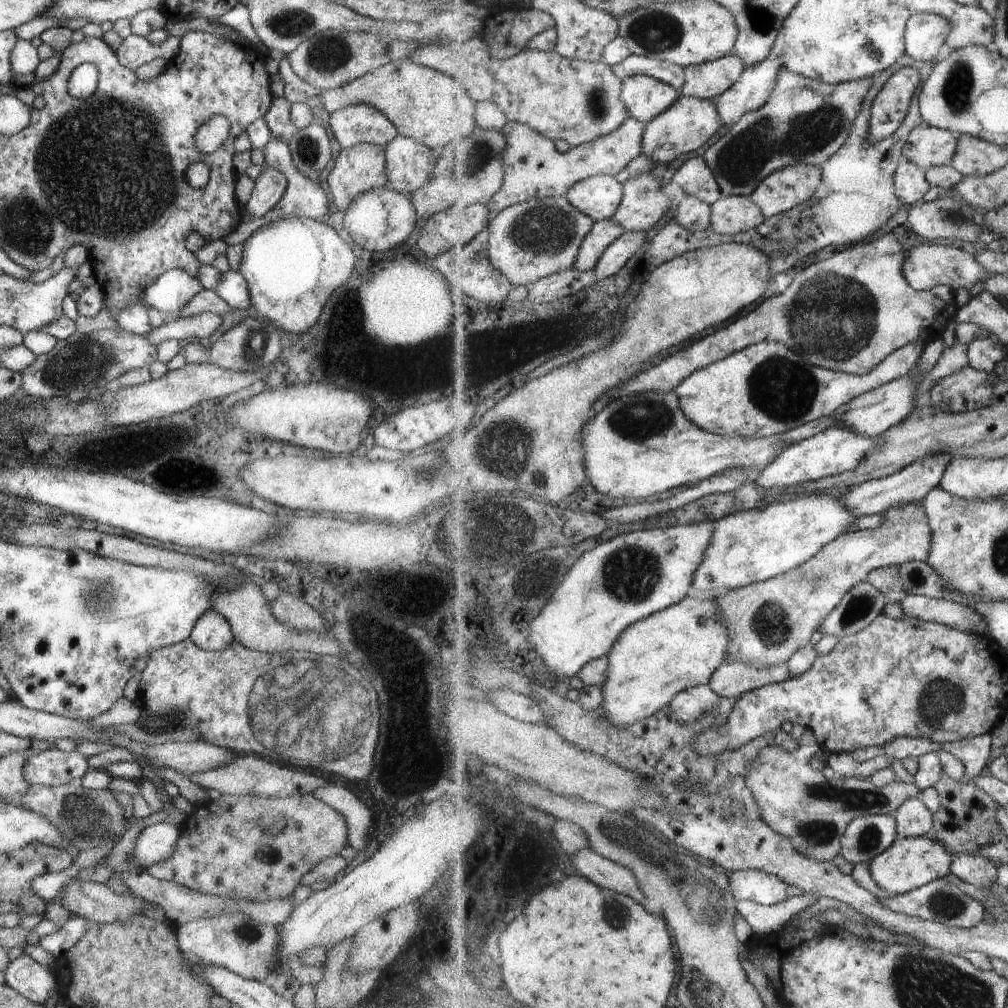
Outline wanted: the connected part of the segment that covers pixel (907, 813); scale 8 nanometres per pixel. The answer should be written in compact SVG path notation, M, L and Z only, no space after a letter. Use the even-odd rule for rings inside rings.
M919 797L905 801L894 813L898 824L898 838L917 838L932 834L934 814Z

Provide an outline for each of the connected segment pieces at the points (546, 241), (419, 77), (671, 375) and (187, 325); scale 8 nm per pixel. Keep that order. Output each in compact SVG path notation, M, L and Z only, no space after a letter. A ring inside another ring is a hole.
M567 196L545 197L544 199L531 199L526 203L513 205L500 212L489 226L489 256L492 263L496 265L505 276L509 277L514 285L529 286L546 276L573 269L577 262L579 251L584 240L593 230L596 222L587 216L581 209L575 208Z
M410 56L389 61L336 89L325 89L319 92L316 100L318 101L317 106L323 106L329 114L347 105L368 104L388 117L399 135L415 139L436 151L448 142L469 138L471 132L477 126L477 101L473 100L468 91L467 83L459 84L442 72L415 64Z
M879 234L873 237L873 240L853 245L853 248L841 252L829 262L819 262L807 268L793 280L793 284L790 284L784 293L765 300L752 312L727 327L697 340L687 348L677 350L675 354L663 358L659 364L633 376L627 384L621 384L617 388L619 390L617 398L625 399L625 396L643 394L651 390L662 393L671 392L694 372L765 341L781 341L818 367L862 377L879 367L888 356L908 344L928 344L941 338L945 328L951 322L955 322L960 309L955 302L955 293L947 285L937 285L928 291L915 290L902 270L910 248L894 234Z
M197 313L181 318L171 318L161 326L147 333L146 341L158 345L162 340L193 338L201 340L215 332L221 323L221 316L215 313Z

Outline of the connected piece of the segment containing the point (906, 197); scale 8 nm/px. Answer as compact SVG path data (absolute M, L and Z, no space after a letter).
M907 158L900 160L900 167L894 176L894 184L896 185L897 196L907 208L910 208L911 204L923 200L932 186L925 170Z

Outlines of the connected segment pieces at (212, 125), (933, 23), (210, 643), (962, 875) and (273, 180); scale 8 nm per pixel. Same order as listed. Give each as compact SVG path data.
M215 115L204 120L193 135L193 144L200 153L209 154L215 152L230 131L230 122L225 115Z
M917 13L908 20L906 54L918 61L932 61L948 42L952 26L944 16L935 13Z
M209 609L194 622L188 639L197 648L215 652L224 649L233 640L233 636L227 621Z
M963 853L952 862L951 873L974 887L985 888L998 880L996 864L980 854Z
M265 166L254 178L247 202L241 206L241 211L248 214L248 220L260 217L266 213L283 194L286 187L285 175L273 168Z

